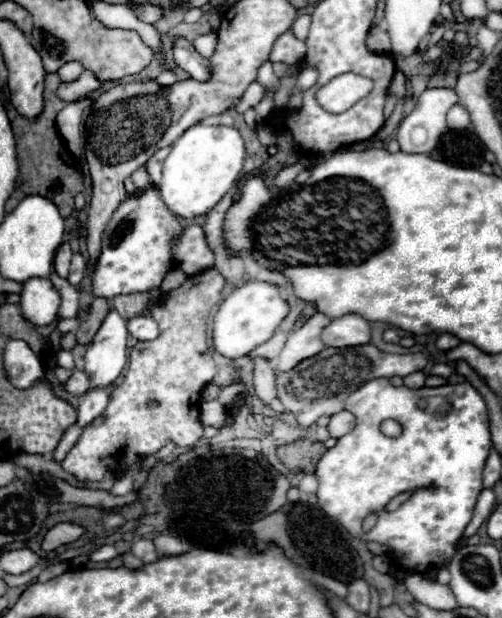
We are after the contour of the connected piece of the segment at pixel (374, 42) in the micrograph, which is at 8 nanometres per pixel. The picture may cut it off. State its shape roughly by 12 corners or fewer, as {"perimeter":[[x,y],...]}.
{"perimeter":[[381,26],[371,28],[367,46],[379,54],[391,52],[389,36]]}

